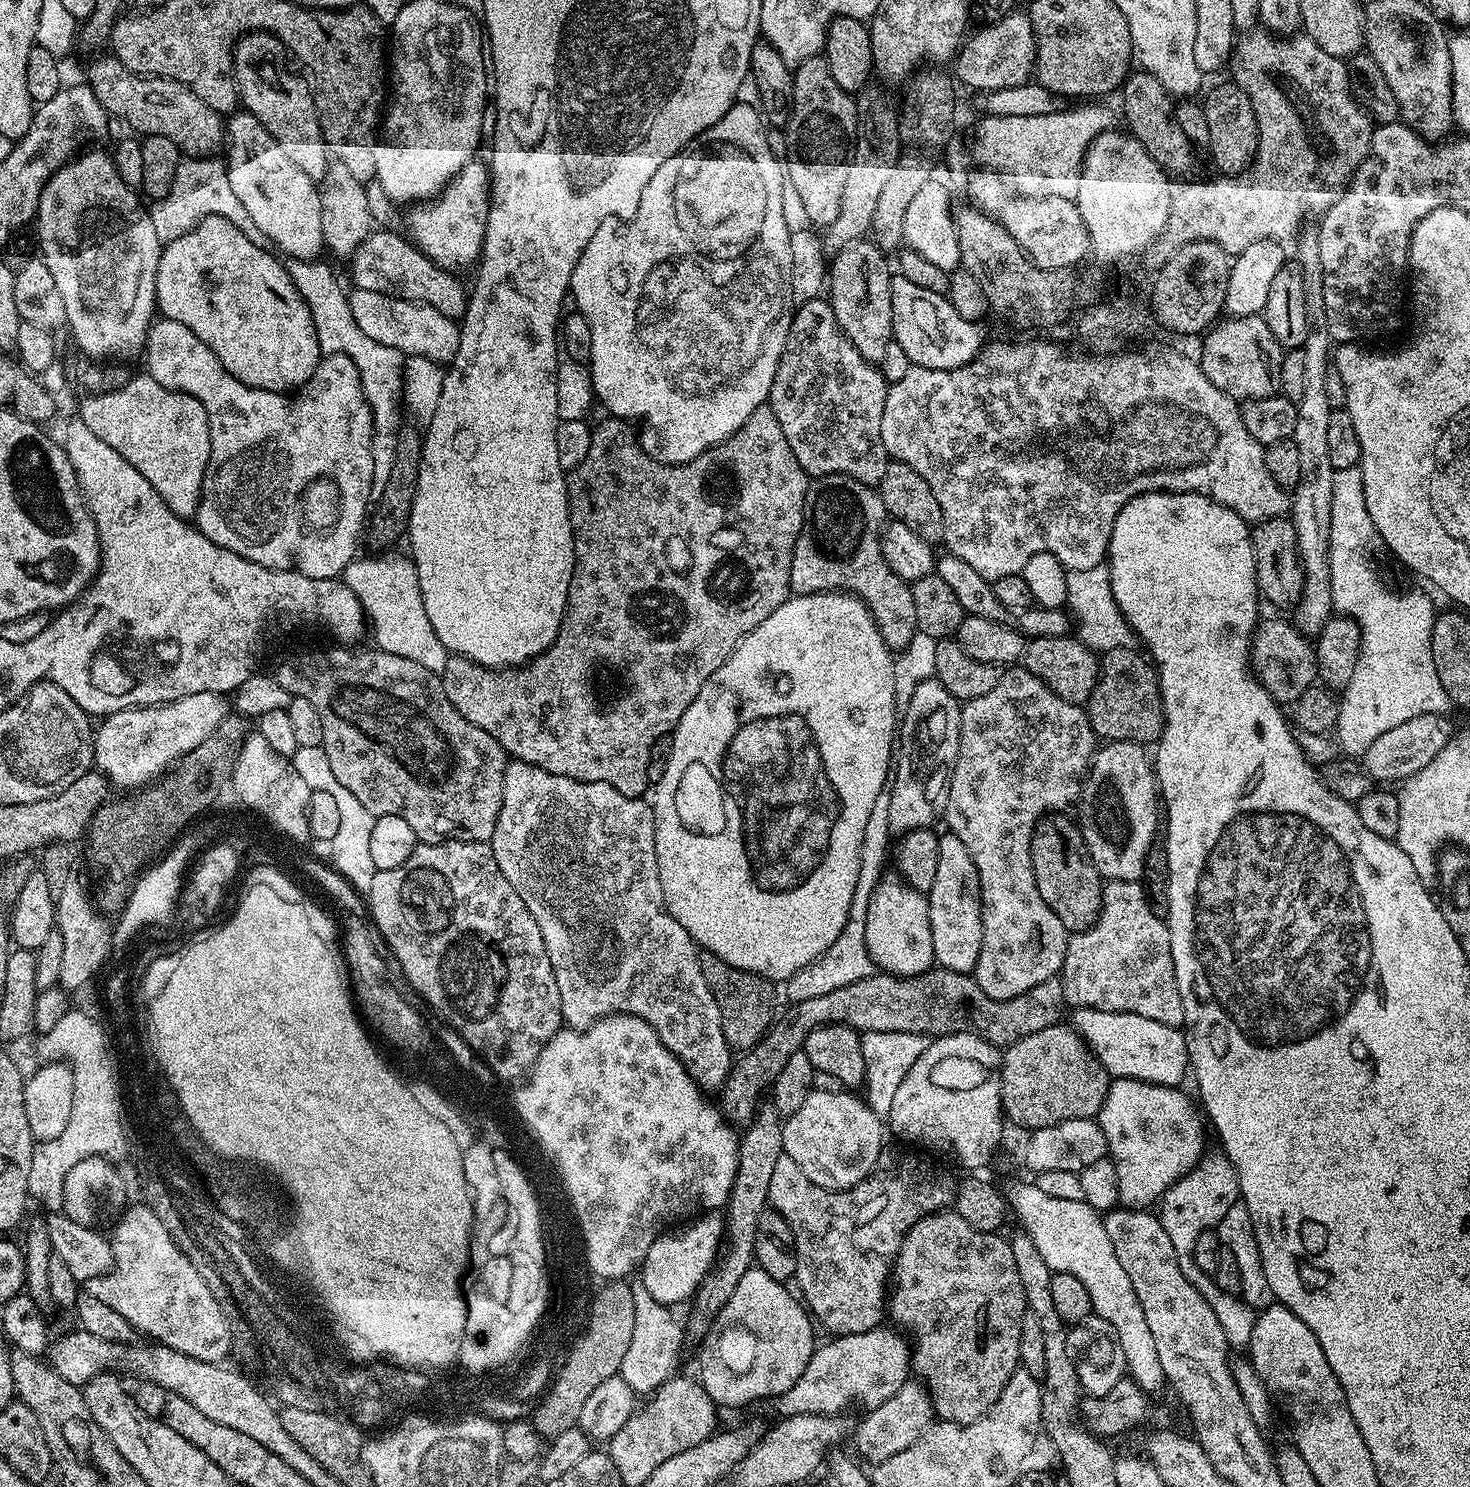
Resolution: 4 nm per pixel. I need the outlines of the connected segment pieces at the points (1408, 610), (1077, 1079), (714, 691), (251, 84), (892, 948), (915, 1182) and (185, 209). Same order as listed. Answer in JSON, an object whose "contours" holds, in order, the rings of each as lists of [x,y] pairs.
{"contours":[[[[1357,466],[1332,473],[1330,490],[1330,528],[1328,542],[1329,562],[1329,598],[1341,616],[1350,616],[1360,627],[1360,653],[1358,666],[1354,666],[1354,678],[1342,690],[1339,697],[1340,709],[1334,737],[1340,743],[1345,757],[1360,758],[1375,740],[1382,738],[1388,730],[1394,730],[1410,718],[1422,714],[1444,714],[1450,708],[1450,701],[1442,682],[1438,682],[1438,670],[1434,670],[1432,653],[1432,624],[1437,613],[1432,612],[1432,600],[1424,592],[1391,592],[1384,585],[1382,577],[1372,565],[1372,556],[1368,553],[1368,535],[1374,529],[1365,510],[1364,483],[1362,470]]],[[[1057,1023],[1052,1024],[1048,1029],[1005,1047],[1002,1052],[999,1074],[1004,1115],[1027,1130],[1099,1117],[1100,1108],[1108,1096],[1109,1077],[1073,1039],[1069,1029],[1060,1027]]],[[[812,592],[809,596],[792,594],[789,595],[786,602],[782,602],[782,606],[778,606],[778,610],[774,610],[774,614],[770,614],[770,618],[766,618],[766,622],[762,622],[753,632],[746,634],[746,638],[734,649],[730,654],[730,658],[722,666],[718,666],[718,670],[714,670],[714,674],[710,674],[710,678],[702,686],[698,698],[694,698],[694,702],[690,702],[686,714],[682,714],[682,718],[676,723],[675,732],[671,733],[672,749],[666,766],[666,774],[662,774],[662,782],[655,785],[654,792],[656,792],[656,797],[651,797],[650,803],[654,814],[654,846],[656,847],[656,857],[658,858],[658,878],[662,882],[664,901],[672,917],[681,924],[686,930],[686,934],[690,934],[692,941],[703,951],[712,952],[718,958],[722,958],[722,962],[726,962],[738,970],[746,970],[759,976],[765,976],[767,980],[773,982],[779,982],[779,980],[787,982],[796,972],[802,971],[808,964],[814,963],[828,947],[834,944],[835,939],[841,934],[843,927],[846,926],[847,915],[850,914],[851,898],[854,896],[855,886],[858,883],[859,862],[862,854],[862,840],[866,822],[869,821],[874,798],[877,798],[879,792],[884,790],[889,783],[890,769],[894,764],[891,744],[898,738],[894,668],[894,652],[889,648],[887,642],[883,640],[880,628],[877,626],[871,610],[864,601],[847,592]]],[[[259,30],[243,33],[232,49],[232,75],[236,78],[236,90],[243,107],[252,112],[266,130],[270,130],[282,150],[286,150],[301,170],[306,170],[311,180],[320,182],[324,179],[330,152],[320,128],[312,86],[299,71],[291,72],[280,65],[284,56],[286,49],[277,36]]],[[[884,878],[872,894],[868,914],[868,951],[875,967],[894,976],[917,976],[934,964],[928,898],[899,878]]],[[[881,1151],[875,1168],[868,1177],[856,1185],[854,1188],[847,1189],[843,1192],[833,1192],[829,1189],[818,1186],[814,1182],[810,1182],[806,1178],[806,1174],[802,1174],[802,1170],[798,1166],[798,1162],[794,1162],[794,1158],[782,1155],[778,1158],[778,1163],[774,1165],[774,1175],[770,1178],[770,1190],[768,1191],[768,1202],[771,1211],[775,1215],[781,1216],[786,1223],[792,1228],[792,1242],[796,1250],[796,1275],[795,1283],[800,1283],[799,1295],[802,1297],[803,1303],[806,1305],[809,1313],[814,1317],[815,1323],[820,1324],[824,1328],[829,1328],[832,1334],[836,1336],[849,1336],[850,1334],[858,1334],[859,1332],[870,1332],[873,1328],[881,1323],[880,1319],[886,1316],[886,1285],[890,1280],[890,1269],[893,1267],[896,1252],[900,1249],[900,1243],[908,1232],[918,1221],[924,1216],[930,1216],[933,1212],[939,1212],[947,1209],[953,1203],[956,1190],[958,1187],[957,1177],[952,1177],[944,1168],[935,1168],[932,1164],[927,1164],[924,1160],[915,1160],[908,1152],[888,1152]]],[[[188,156],[187,158],[181,159],[178,170],[174,176],[171,190],[169,190],[163,200],[157,200],[151,205],[150,211],[152,213],[152,221],[154,222],[154,234],[158,234],[161,245],[165,246],[178,238],[182,238],[184,234],[192,232],[203,220],[211,216],[221,216],[230,221],[246,238],[250,238],[250,242],[259,245],[265,243],[262,230],[258,230],[258,226],[254,226],[254,218],[250,218],[249,212],[243,208],[242,202],[239,201],[234,194],[234,190],[230,187],[225,161],[223,159],[212,159],[216,158],[209,158],[208,156]]]]}

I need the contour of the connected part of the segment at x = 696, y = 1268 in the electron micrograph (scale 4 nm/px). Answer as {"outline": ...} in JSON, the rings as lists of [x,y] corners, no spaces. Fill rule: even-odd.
{"outline":[[[704,1214],[693,1219],[689,1228],[677,1227],[675,1230],[665,1231],[657,1236],[648,1253],[644,1255],[642,1286],[650,1290],[650,1294],[659,1304],[677,1306],[683,1300],[691,1301],[695,1297],[700,1283],[708,1276],[708,1271],[716,1263],[722,1248],[726,1224],[721,1217],[719,1220],[716,1216],[719,1215]],[[676,1230],[677,1232],[672,1232]]]}

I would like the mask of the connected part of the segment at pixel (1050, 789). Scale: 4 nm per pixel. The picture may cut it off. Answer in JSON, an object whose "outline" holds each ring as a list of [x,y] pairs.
{"outline":[[[1023,666],[1009,667],[994,690],[961,707],[960,749],[942,820],[948,823],[947,831],[962,838],[962,846],[970,850],[970,858],[974,858],[978,870],[982,950],[974,979],[982,994],[990,998],[1010,999],[1026,994],[1032,987],[1055,977],[1064,966],[1070,933],[1058,922],[1058,914],[1042,902],[1042,894],[1038,894],[1030,862],[1030,842],[1041,816],[1053,810],[1068,810],[1077,803],[1082,777],[1097,747],[1098,737],[1088,724],[1085,709],[1079,703],[1055,696]]]}

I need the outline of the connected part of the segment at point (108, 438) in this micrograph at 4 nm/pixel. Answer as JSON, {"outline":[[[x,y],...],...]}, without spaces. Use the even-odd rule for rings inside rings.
{"outline":[[[147,374],[133,375],[111,392],[88,394],[83,398],[79,420],[102,438],[106,446],[114,446],[150,482],[170,511],[176,516],[195,517],[202,478],[210,462],[210,426],[202,402],[154,382]]]}

